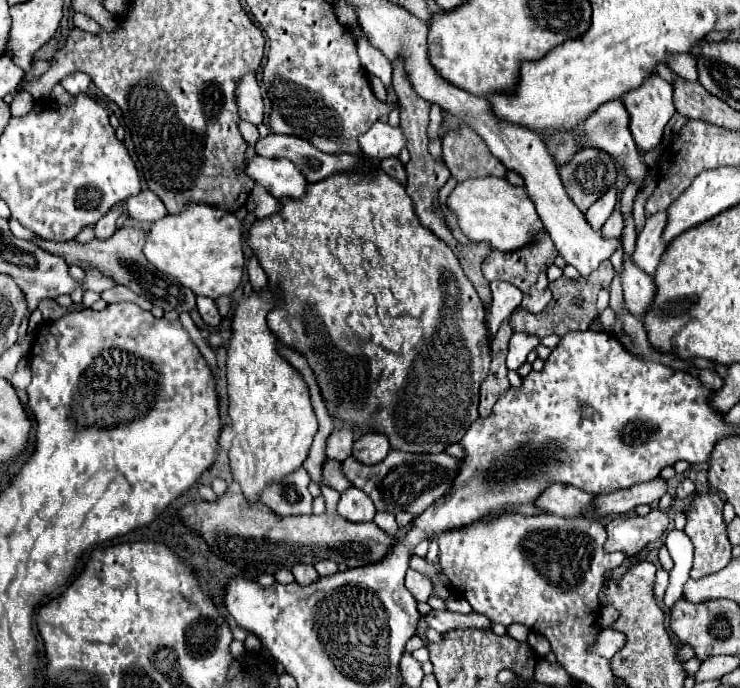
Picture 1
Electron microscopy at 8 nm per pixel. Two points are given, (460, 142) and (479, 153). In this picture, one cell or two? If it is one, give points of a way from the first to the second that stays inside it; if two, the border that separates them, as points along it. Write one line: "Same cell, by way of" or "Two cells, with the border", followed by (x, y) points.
Same cell, by way of (466, 152)

